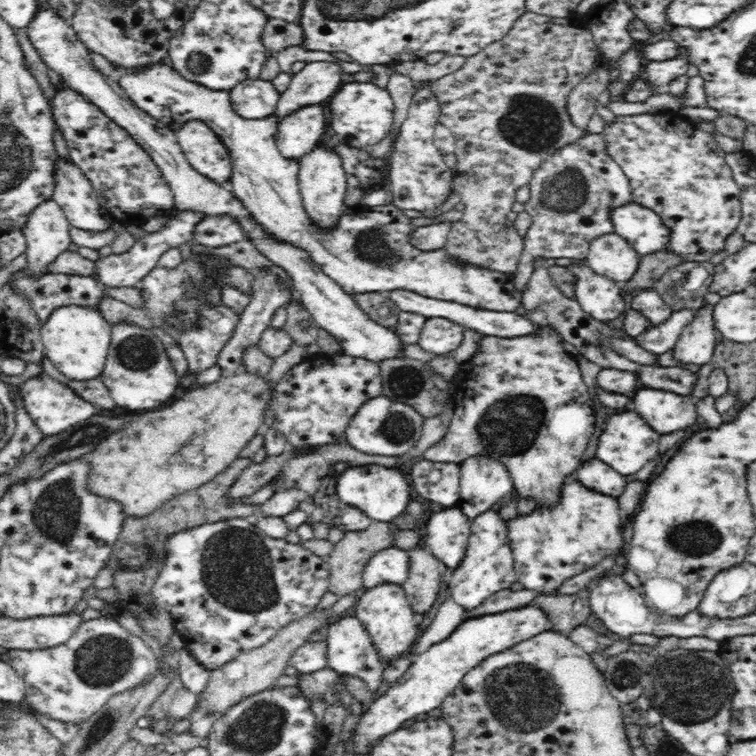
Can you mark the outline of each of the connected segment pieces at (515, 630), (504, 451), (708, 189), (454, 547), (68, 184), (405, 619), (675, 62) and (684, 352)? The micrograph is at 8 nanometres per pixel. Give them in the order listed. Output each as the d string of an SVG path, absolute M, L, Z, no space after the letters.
M520 608L510 612L494 613L494 616L484 615L468 618L446 640L418 654L418 660L413 662L395 683L376 700L372 700L369 708L360 716L355 725L352 739L346 742L345 752L348 754L368 754L384 736L402 728L406 720L412 720L420 714L428 714L440 704L462 682L466 672L476 668L482 660L498 654L528 640L540 632L548 630L548 618L538 608Z
M543 326L537 330L535 335L517 336L514 338L503 339L502 337L482 335L479 341L479 348L473 354L469 361L459 364L459 371L454 376L452 385L452 401L453 416L450 420L449 429L444 438L432 445L423 452L423 458L432 461L434 464L441 464L442 462L454 462L460 464L464 460L475 456L486 456L504 464L506 470L510 471L512 477L512 484L514 490L519 494L519 497L527 498L527 500L538 500L538 508L554 508L560 500L561 488L571 480L570 474L576 472L580 466L580 458L590 442L590 436L594 434L594 410L592 410L592 398L586 386L584 385L584 377L582 376L580 365L578 361L568 353L562 342L565 340L556 329L550 326Z
M674 110L662 113L646 113L636 116L616 116L612 124L605 124L600 135L604 135L607 154L620 165L630 181L632 200L661 216L670 229L668 251L680 255L684 262L706 263L725 248L728 236L737 230L741 220L740 189L733 179L733 172L726 163L728 155L698 125L688 121Z
M446 508L434 512L426 526L424 548L434 554L446 567L456 569L466 554L471 536L468 518L458 508Z
M59 157L55 160L54 186L53 199L62 207L64 215L72 227L83 231L100 232L111 226L100 213L101 204L94 187L86 175L76 166L76 163L62 160Z
M378 584L374 588L363 589L352 606L351 614L366 628L385 667L395 664L402 654L411 652L419 638L418 630L421 625L418 617L407 599L405 590L397 584Z
M684 48L680 50L678 58L672 60L662 60L660 62L645 62L645 69L641 72L642 78L653 87L653 90L660 89L668 85L672 80L687 74L689 52Z
M704 303L694 318L682 328L682 334L671 353L676 362L701 367L710 362L716 345L713 306Z

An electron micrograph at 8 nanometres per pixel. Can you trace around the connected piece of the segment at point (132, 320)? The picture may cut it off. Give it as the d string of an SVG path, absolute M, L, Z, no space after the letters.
M104 296L100 298L96 308L111 325L122 324L123 322L124 324L140 326L140 328L151 329L154 327L152 319L142 307L134 308L112 297Z

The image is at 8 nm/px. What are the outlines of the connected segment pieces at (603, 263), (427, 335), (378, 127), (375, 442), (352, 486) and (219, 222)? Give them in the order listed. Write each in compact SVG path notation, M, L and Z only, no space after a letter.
M614 232L598 236L590 242L585 263L594 272L623 284L634 276L640 259L636 249Z
M446 318L425 319L424 328L417 342L424 350L441 355L456 350L462 342L465 328Z
M350 82L344 84L336 91L328 100L330 103L330 128L334 129L334 134L338 138L338 142L347 144L347 146L354 148L371 148L377 142L380 142L388 133L394 120L394 101L390 97L389 91L380 86L376 86L373 82Z
M382 394L367 400L350 420L345 430L348 445L364 454L380 454L380 456L402 456L414 448L414 444L422 438L424 417L409 404L392 400Z
M376 464L346 470L338 480L336 492L342 502L350 504L350 507L358 508L358 511L364 512L375 522L382 523L391 523L400 512L404 512L406 504L410 502L408 478L398 470L376 466Z
M206 216L195 224L193 238L208 248L222 248L245 239L242 227L233 216Z

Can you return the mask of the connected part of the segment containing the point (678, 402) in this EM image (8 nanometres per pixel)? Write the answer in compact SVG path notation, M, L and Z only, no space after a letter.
M644 387L636 390L631 399L636 412L660 435L686 430L698 417L696 399L691 395Z

